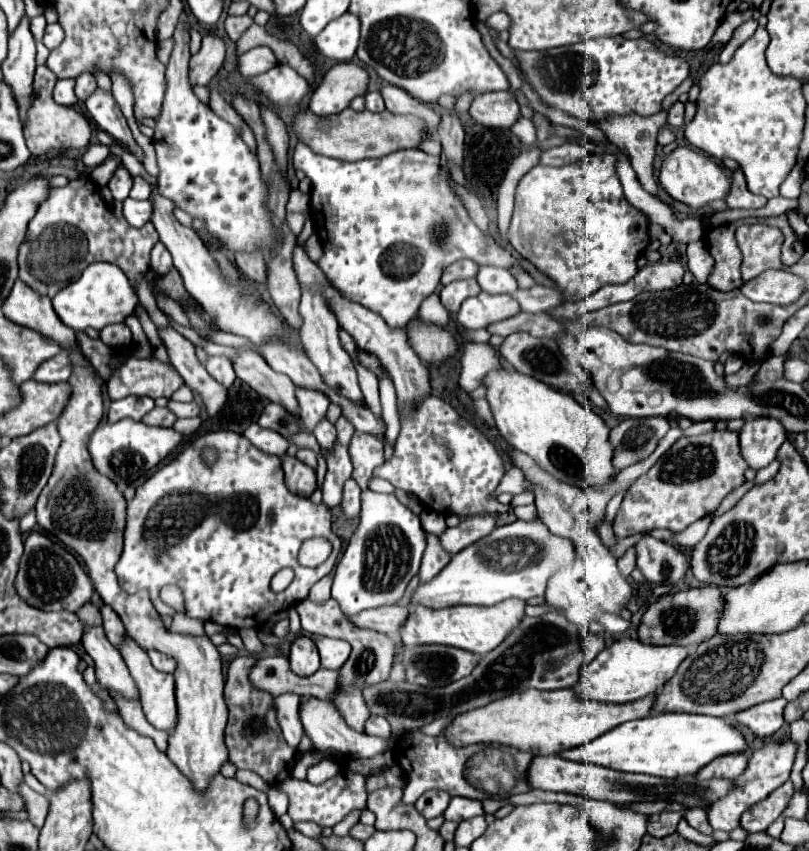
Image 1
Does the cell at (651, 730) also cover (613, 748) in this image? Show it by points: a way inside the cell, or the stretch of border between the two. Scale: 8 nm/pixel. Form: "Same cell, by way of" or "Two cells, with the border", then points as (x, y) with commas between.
Same cell, by way of (620, 745)

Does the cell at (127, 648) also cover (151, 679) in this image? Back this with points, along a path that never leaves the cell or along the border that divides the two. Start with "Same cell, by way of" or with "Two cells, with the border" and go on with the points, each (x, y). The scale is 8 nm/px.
Same cell, by way of (139, 666)

